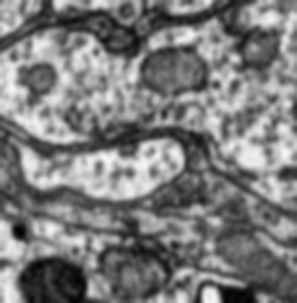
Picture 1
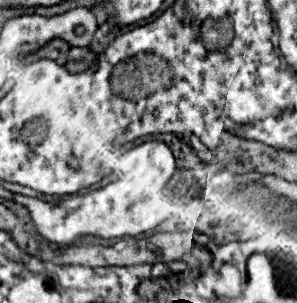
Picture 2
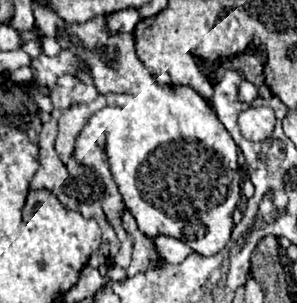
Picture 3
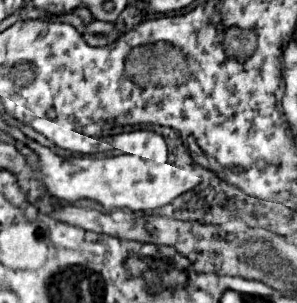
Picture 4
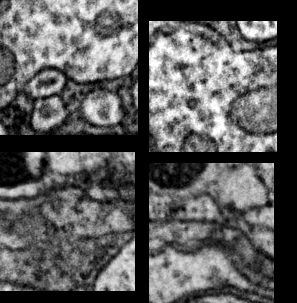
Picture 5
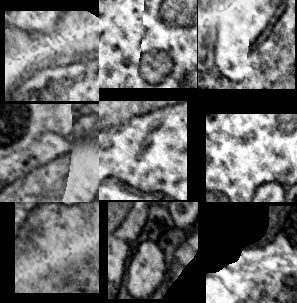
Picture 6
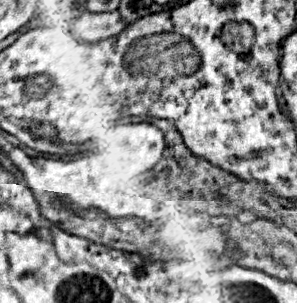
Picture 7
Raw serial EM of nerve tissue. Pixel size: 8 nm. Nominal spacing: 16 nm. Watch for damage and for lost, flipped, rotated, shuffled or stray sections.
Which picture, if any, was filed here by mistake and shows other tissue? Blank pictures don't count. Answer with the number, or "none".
3

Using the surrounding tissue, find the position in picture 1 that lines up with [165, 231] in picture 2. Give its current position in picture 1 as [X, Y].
[143, 208]

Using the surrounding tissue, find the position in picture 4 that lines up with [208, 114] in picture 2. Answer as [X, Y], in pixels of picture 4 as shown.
[211, 119]

